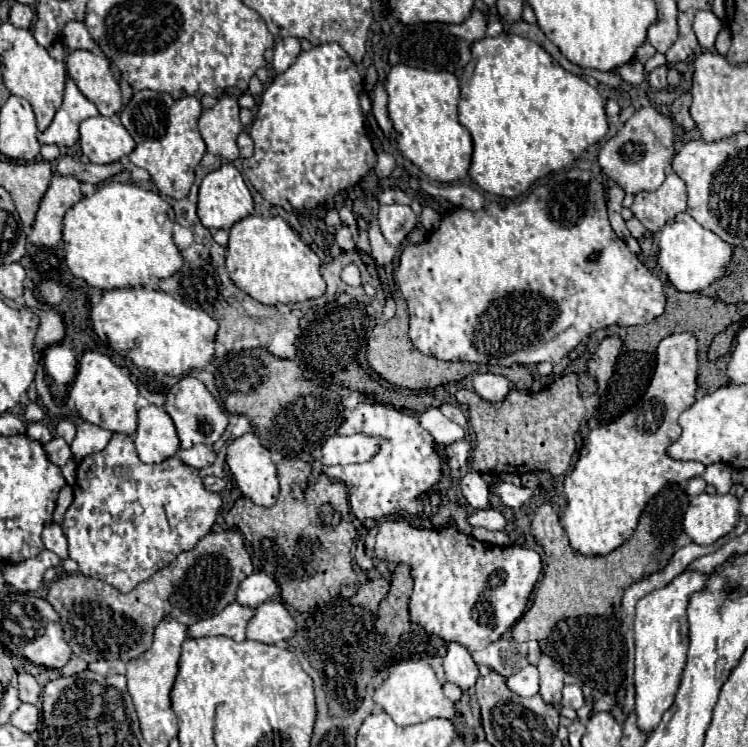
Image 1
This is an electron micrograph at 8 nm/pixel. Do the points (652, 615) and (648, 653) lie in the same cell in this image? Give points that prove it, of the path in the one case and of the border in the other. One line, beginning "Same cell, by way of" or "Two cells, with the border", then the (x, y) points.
Same cell, by way of (657, 625)

